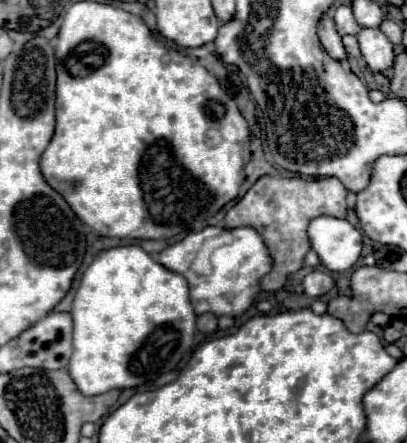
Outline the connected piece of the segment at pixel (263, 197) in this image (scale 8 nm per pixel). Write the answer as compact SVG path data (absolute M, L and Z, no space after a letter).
M261 177L243 199L239 199L225 215L225 227L253 227L261 239L265 241L267 251L273 257L271 271L261 279L263 291L277 291L285 285L287 275L299 271L303 267L303 259L311 249L307 237L307 225L311 219L319 215L331 215L343 219L347 215L345 203L347 189L337 177L305 181L301 177Z

